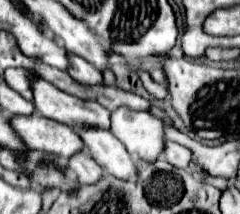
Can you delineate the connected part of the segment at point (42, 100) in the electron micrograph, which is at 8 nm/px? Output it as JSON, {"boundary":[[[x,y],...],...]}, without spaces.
{"boundary":[[[32,76],[30,86],[34,92],[32,102],[38,114],[68,126],[76,124],[90,124],[100,128],[110,126],[110,112],[102,104],[78,100],[76,96],[70,96],[60,88],[54,88],[54,84],[46,82],[40,76]]]}

